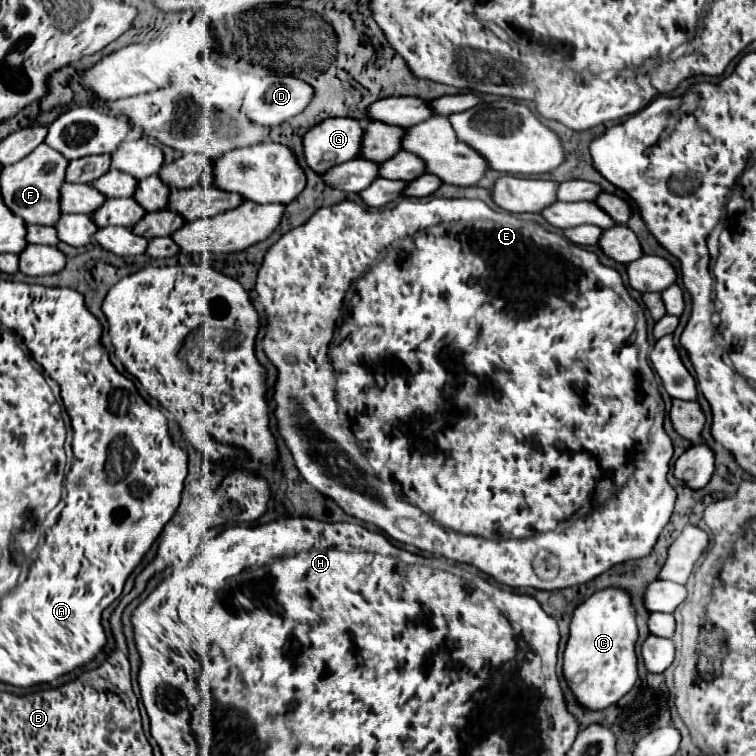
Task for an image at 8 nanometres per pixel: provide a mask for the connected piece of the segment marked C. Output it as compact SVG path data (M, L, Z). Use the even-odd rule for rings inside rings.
M610 586L594 592L588 600L584 600L572 616L570 622L570 638L564 650L564 676L578 698L578 702L590 710L602 710L614 702L618 702L624 694L628 694L638 680L638 658L636 658L636 608L632 604L630 592L626 588Z

